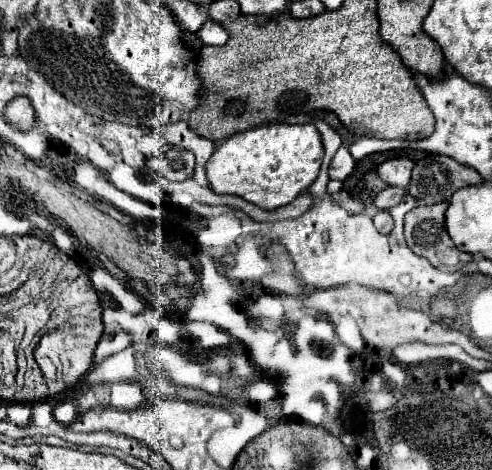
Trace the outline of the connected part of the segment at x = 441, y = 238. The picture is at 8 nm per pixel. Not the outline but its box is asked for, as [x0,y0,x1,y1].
[404,202,472,272]

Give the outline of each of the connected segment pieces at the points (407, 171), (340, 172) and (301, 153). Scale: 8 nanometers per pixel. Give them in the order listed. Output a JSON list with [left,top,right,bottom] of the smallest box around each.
[[378,158,414,190],[328,144,354,180],[206,124,322,210]]

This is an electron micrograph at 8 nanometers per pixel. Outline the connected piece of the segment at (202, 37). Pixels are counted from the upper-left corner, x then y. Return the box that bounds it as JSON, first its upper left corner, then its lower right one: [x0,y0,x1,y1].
[196,20,228,46]

